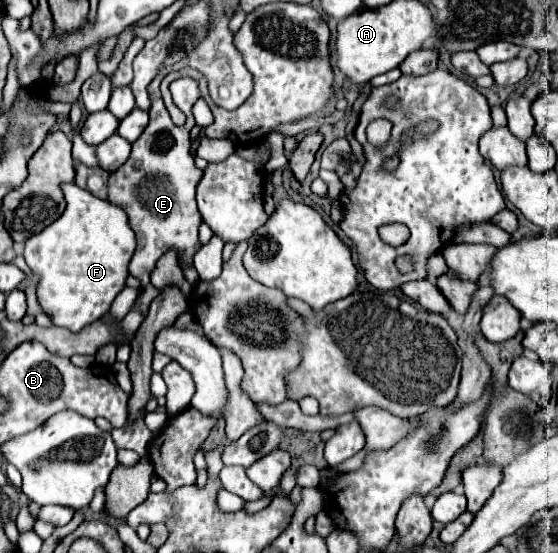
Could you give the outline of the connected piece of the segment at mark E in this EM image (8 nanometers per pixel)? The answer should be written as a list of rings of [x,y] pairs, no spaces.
[[[158,74],[158,78],[154,78],[154,82],[150,82],[148,86],[148,94],[152,100],[148,126],[142,136],[132,144],[132,154],[128,162],[108,178],[108,202],[120,206],[128,214],[128,224],[136,234],[138,244],[130,260],[130,274],[142,284],[136,306],[144,316],[148,314],[150,302],[160,294],[160,290],[154,288],[150,282],[150,272],[154,270],[158,258],[174,248],[180,266],[190,266],[192,256],[200,250],[198,226],[202,224],[202,216],[196,208],[194,192],[204,172],[194,164],[194,156],[190,154],[190,130],[196,124],[192,116],[192,104],[198,100],[198,92],[192,92],[192,88],[186,86],[186,78],[176,80],[170,86],[174,102],[186,114],[186,122],[182,126],[176,126],[168,116],[168,110],[160,96],[160,82],[164,76],[166,74]]]

